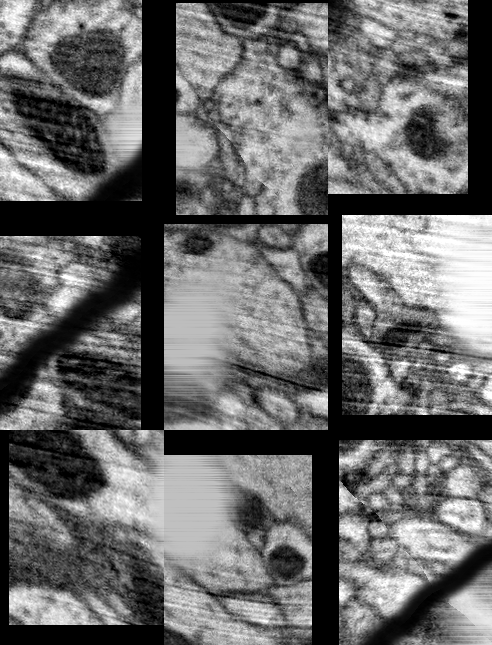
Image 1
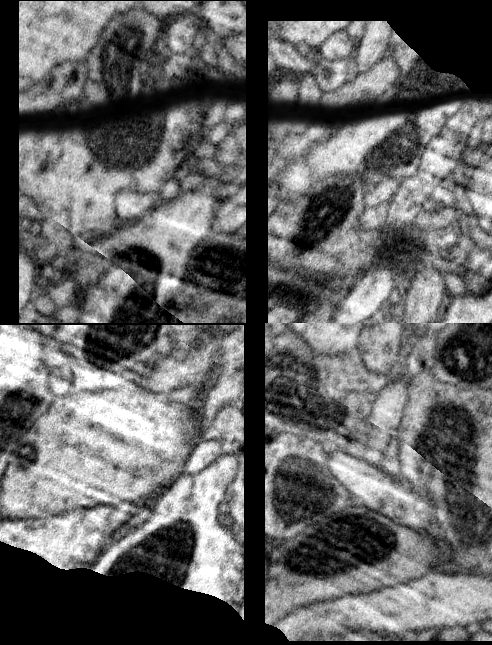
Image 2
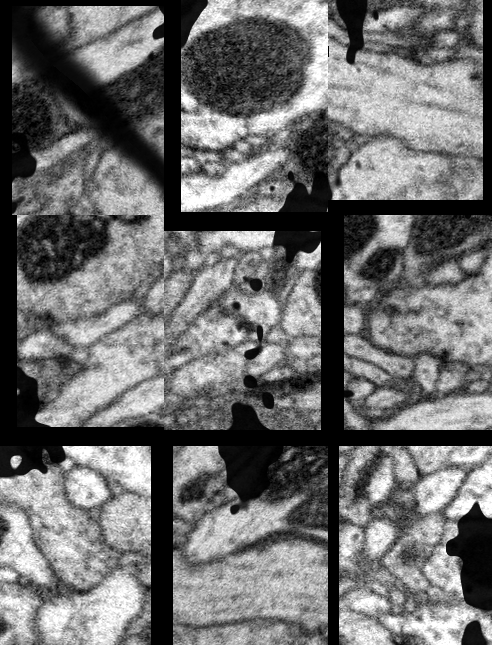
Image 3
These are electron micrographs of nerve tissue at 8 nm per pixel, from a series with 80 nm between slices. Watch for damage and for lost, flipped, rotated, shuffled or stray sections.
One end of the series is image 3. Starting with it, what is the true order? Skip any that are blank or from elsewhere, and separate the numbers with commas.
3, 2, 1

